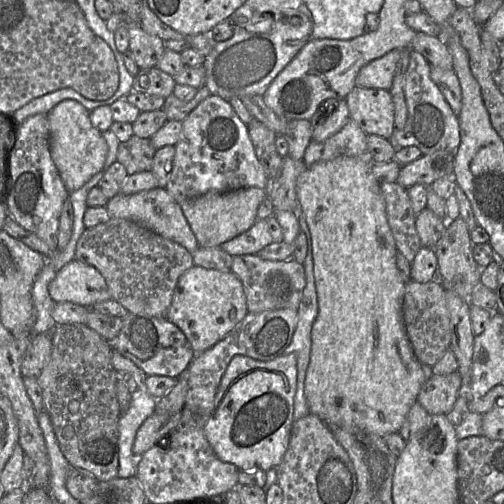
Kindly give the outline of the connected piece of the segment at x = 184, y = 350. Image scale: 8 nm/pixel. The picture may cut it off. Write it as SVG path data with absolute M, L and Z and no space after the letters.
M129 312L123 317L123 326L112 347L133 361L146 376L162 375L177 378L195 355L184 333L165 316L142 316Z

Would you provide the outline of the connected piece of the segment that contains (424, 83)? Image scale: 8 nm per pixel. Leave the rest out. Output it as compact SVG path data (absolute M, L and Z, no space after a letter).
M412 49L403 84L407 120L403 128L393 132L390 141L395 147L416 146L422 154L442 150L455 153L460 144L459 119L431 79L430 70L426 58Z

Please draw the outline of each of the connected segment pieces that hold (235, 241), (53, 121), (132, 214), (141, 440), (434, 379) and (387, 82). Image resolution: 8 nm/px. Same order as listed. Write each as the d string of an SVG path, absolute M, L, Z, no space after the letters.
M258 219L248 230L225 241L220 247L231 256L257 254L273 242L266 219Z
M76 100L61 101L47 115L52 160L67 191L75 192L103 168L108 144L102 132L92 125L90 112Z
M157 187L131 195L119 193L109 199L106 208L110 218L121 218L137 223L164 238L182 245L191 254L199 247L180 205L168 193L166 188Z
M181 411L175 413L153 413L139 427L132 451L135 455L142 455L166 435L169 431L179 425Z
M458 371L433 375L420 389L417 401L429 415L447 415L459 396L462 380Z
M392 50L370 61L357 73L355 84L364 88L389 90L399 59L400 50Z

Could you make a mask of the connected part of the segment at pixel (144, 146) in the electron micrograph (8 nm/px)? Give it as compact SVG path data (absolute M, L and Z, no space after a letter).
M133 134L129 140L119 143L117 161L125 167L128 175L152 171L156 150L150 138L140 138Z

